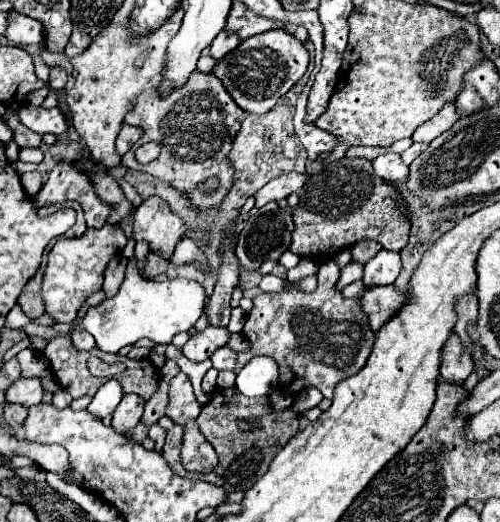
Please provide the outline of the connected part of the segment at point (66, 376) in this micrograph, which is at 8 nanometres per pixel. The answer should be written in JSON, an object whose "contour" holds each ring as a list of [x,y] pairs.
{"contour":[[[53,337],[47,341],[47,345],[41,351],[47,361],[51,363],[51,371],[61,383],[65,391],[71,393],[73,399],[79,399],[83,395],[93,397],[101,385],[105,385],[105,379],[93,377],[87,369],[89,351],[77,351],[69,337]]]}

